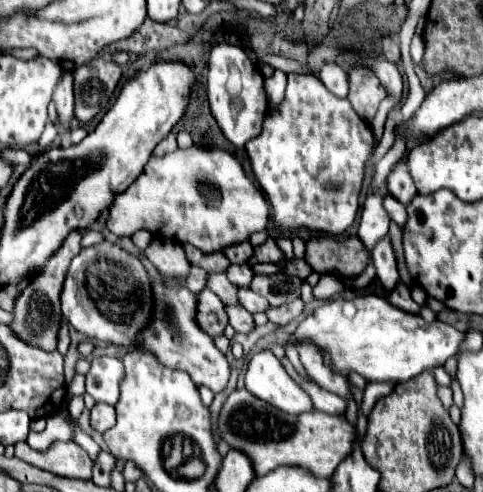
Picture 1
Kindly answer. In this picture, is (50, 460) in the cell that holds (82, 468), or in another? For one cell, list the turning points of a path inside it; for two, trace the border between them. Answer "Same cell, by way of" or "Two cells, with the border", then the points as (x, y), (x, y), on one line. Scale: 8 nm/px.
Same cell, by way of (66, 460)

